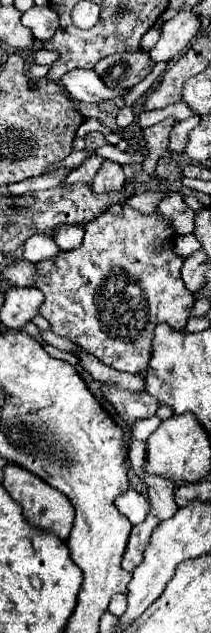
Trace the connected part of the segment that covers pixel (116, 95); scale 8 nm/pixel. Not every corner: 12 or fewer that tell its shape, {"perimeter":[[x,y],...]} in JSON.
{"perimeter":[[71,69],[59,83],[71,99],[125,107],[127,91],[107,89],[91,69]]}

